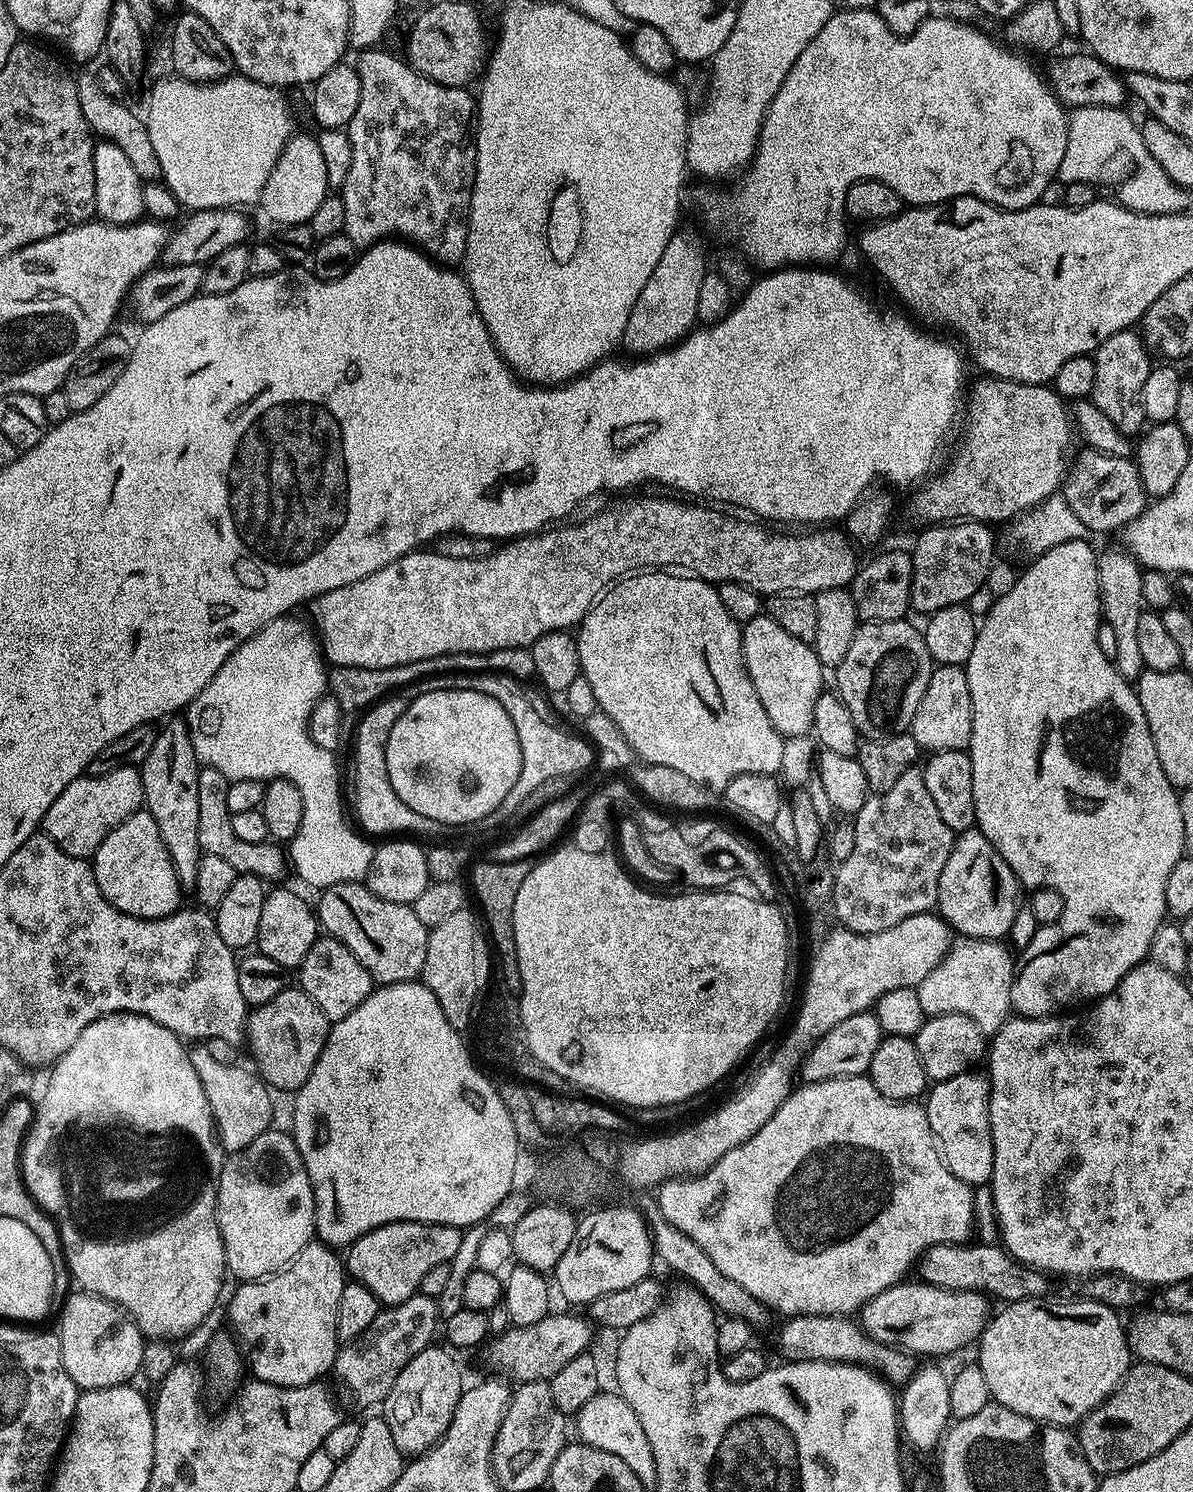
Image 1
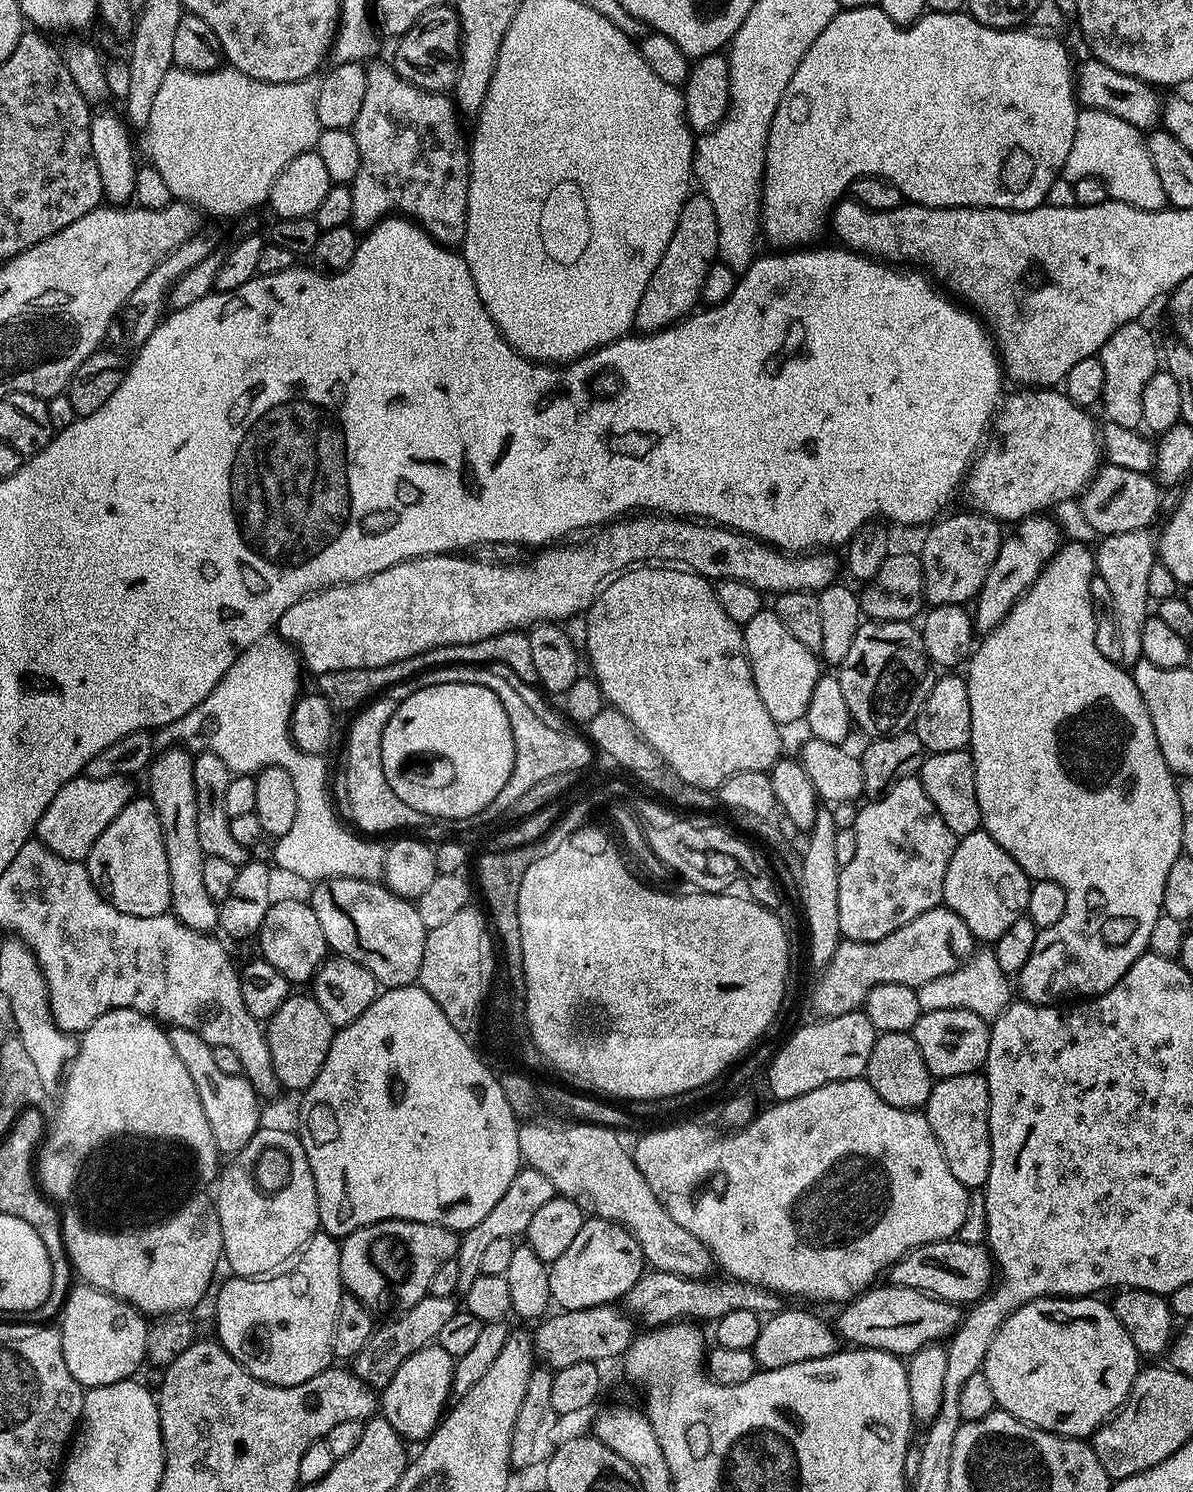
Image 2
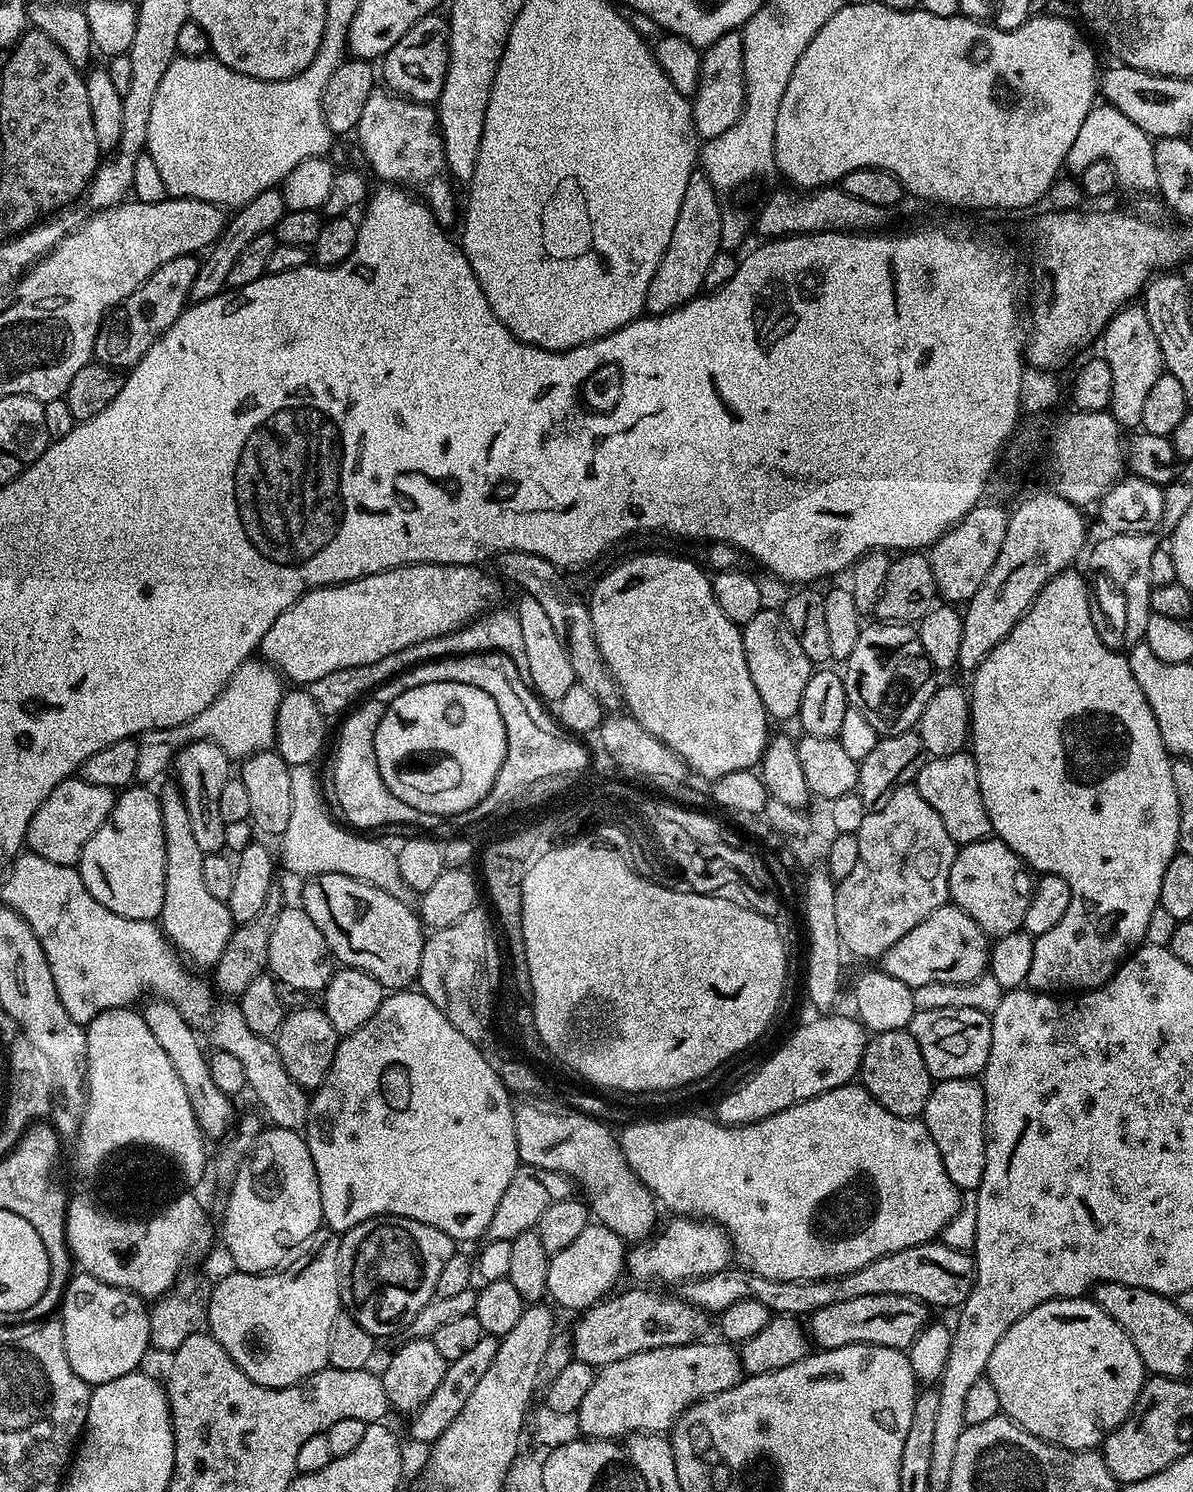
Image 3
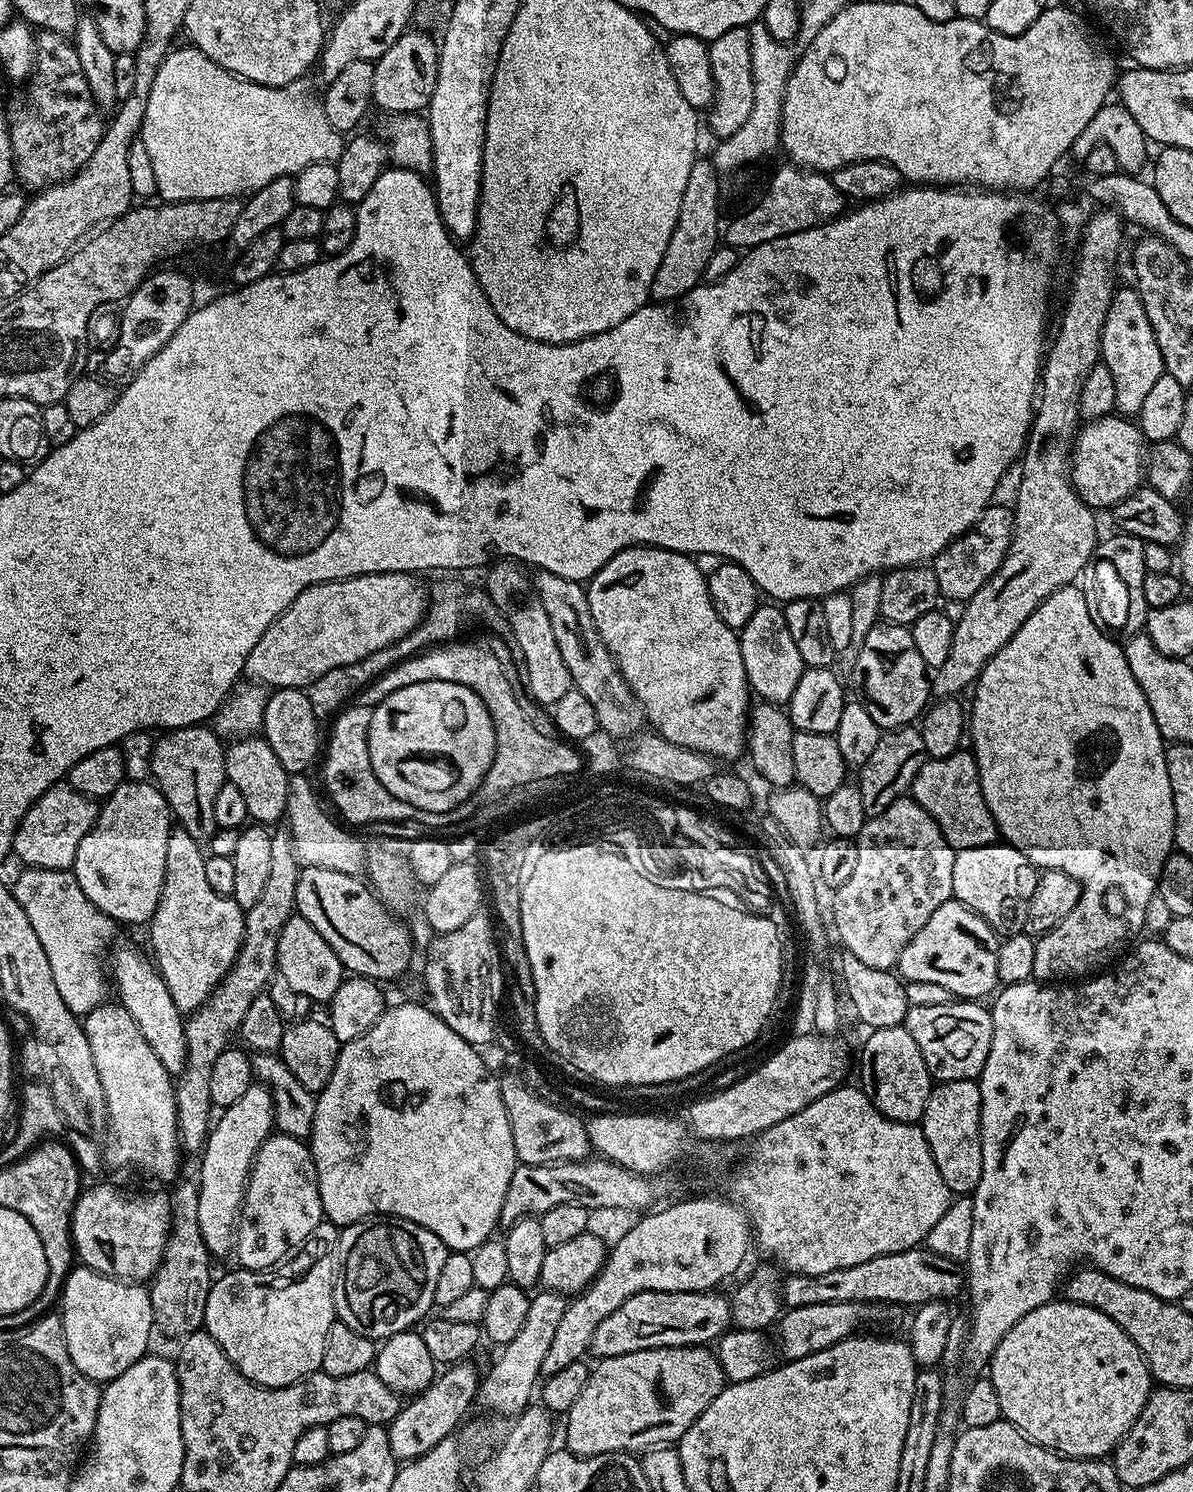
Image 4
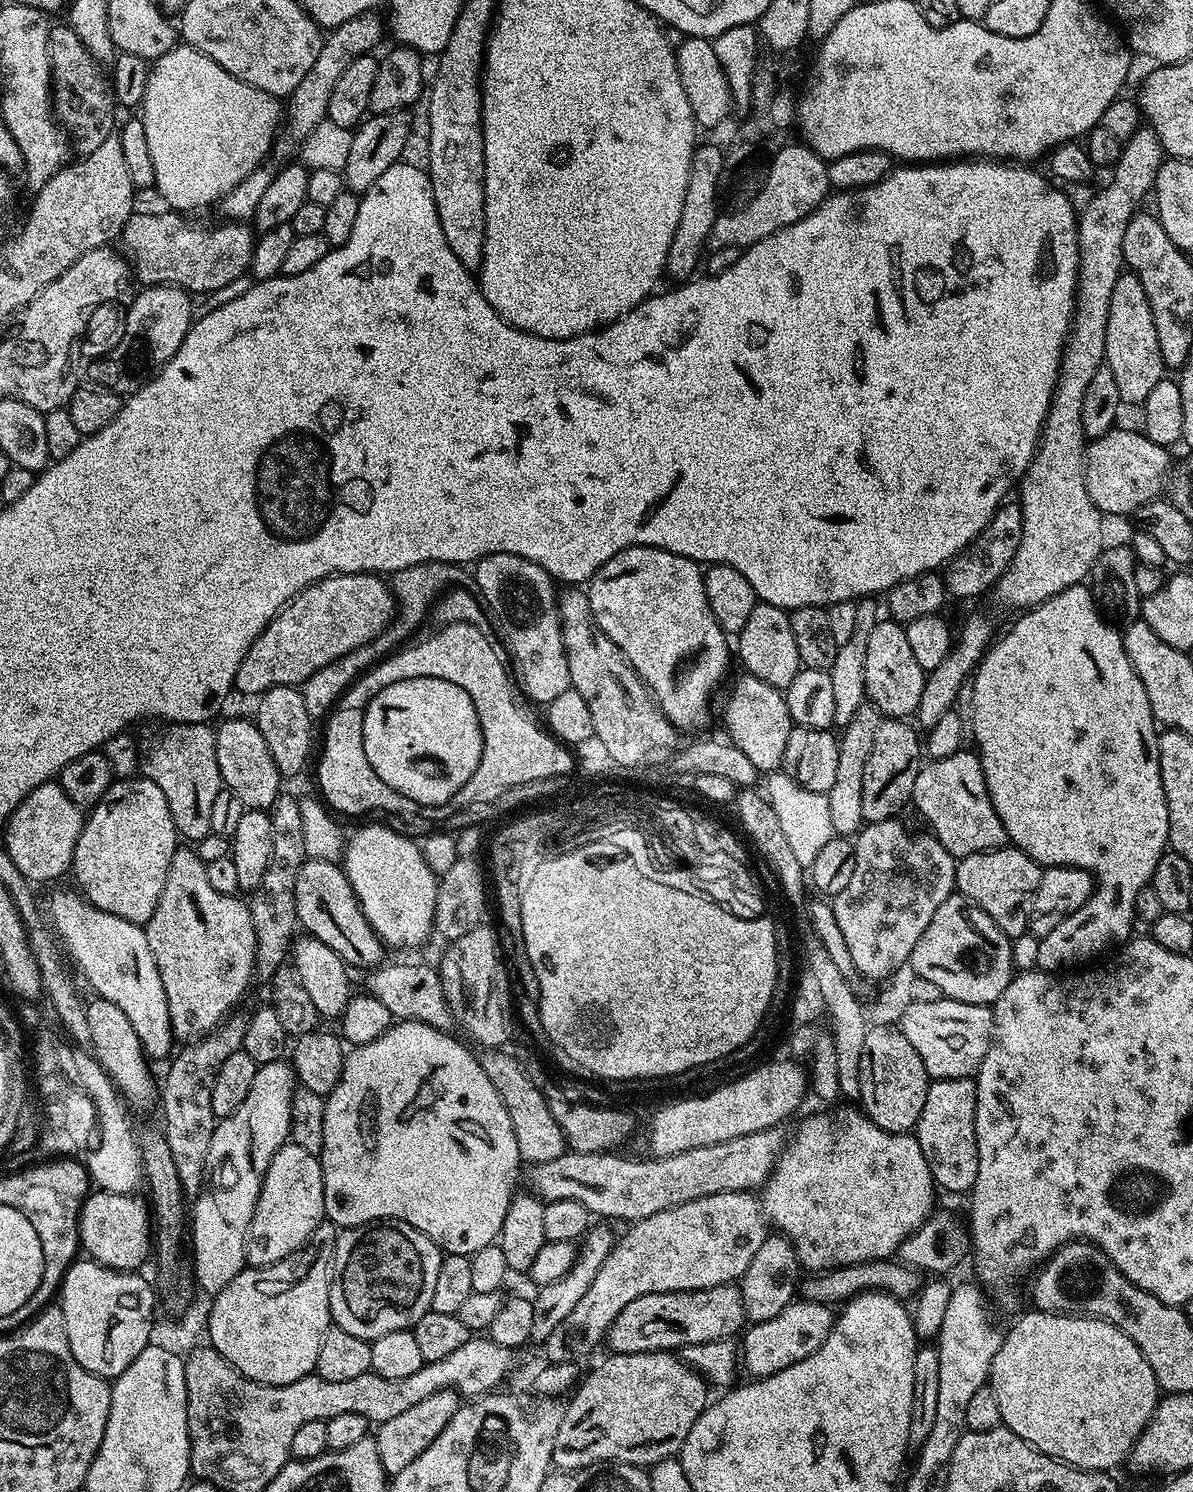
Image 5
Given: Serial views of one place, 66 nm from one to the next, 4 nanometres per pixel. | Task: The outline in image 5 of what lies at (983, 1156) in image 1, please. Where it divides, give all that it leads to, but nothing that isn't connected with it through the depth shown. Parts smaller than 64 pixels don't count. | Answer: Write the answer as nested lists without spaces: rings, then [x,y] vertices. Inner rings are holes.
[[[975,1079],[932,1080],[926,1094],[926,1106],[922,1106],[914,1135],[922,1146],[922,1154],[926,1154],[926,1162],[937,1189],[971,1193],[978,1178]]]

